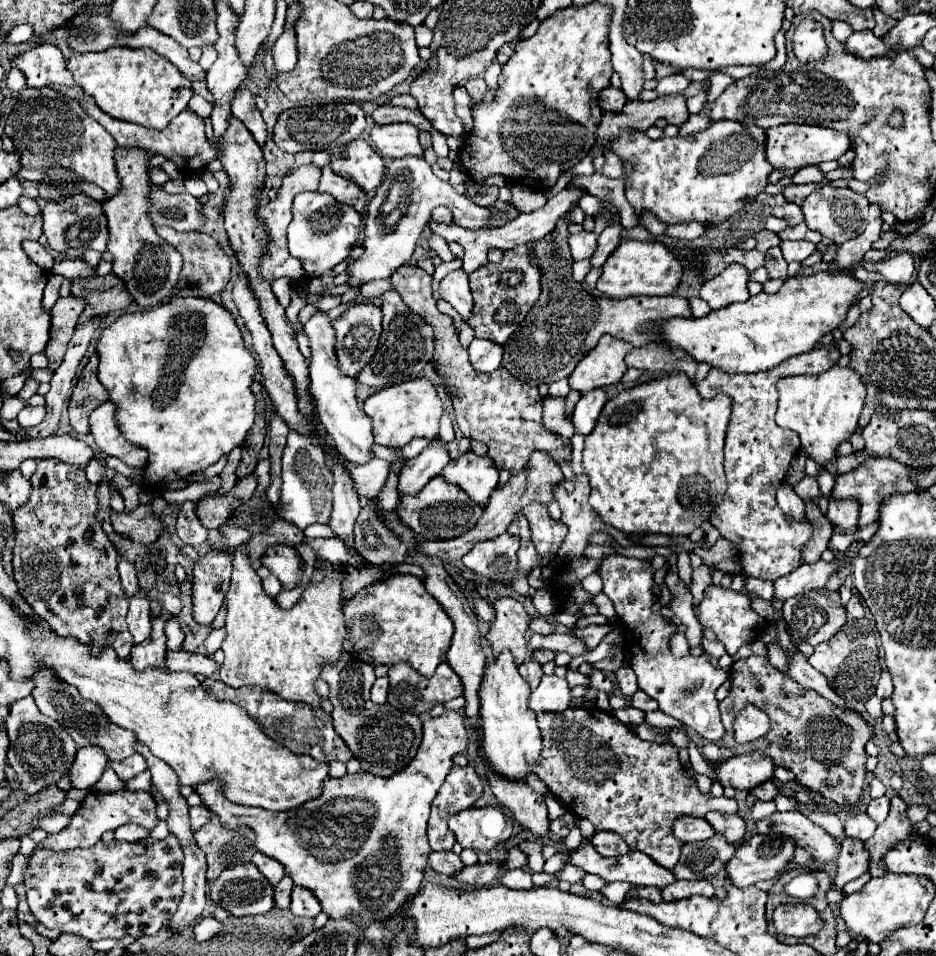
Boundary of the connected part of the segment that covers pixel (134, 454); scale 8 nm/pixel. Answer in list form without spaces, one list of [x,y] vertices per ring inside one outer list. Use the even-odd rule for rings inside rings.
[[[111,402],[95,408],[89,418],[91,434],[95,438],[95,444],[109,456],[117,456],[131,468],[141,468],[147,460],[147,450],[139,446],[131,446],[123,434],[119,434],[119,428],[115,426],[115,406]]]

